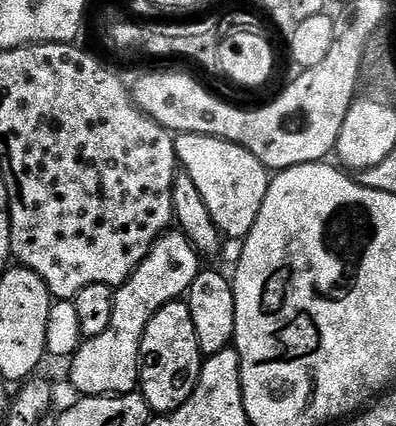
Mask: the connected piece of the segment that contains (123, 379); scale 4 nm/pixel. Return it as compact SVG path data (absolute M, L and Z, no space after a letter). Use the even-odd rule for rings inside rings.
M173 228L161 235L151 252L139 264L139 268L123 285L115 290L115 316L111 316L111 328L102 332L100 336L87 338L82 341L80 348L73 355L69 366L69 382L78 390L81 396L120 396L131 394L138 389L141 376L141 341L150 320L168 302L175 302L186 297L191 284L203 269L202 259L194 248L188 235L180 229Z

